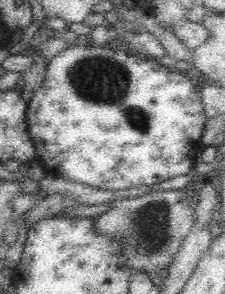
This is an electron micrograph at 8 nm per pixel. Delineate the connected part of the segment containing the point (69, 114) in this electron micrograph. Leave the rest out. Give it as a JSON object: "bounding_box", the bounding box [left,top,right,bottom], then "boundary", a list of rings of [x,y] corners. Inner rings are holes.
{"bounding_box":[26,44,207,191],"boundary":[[[71,44],[48,60],[44,82],[36,87],[32,98],[29,98],[27,102],[26,118],[29,135],[34,141],[36,158],[48,175],[55,175],[102,190],[119,191],[132,187],[150,186],[180,176],[180,174],[190,174],[199,154],[201,134],[207,121],[203,110],[200,95],[185,73],[167,69],[166,66],[160,66],[154,59],[141,58],[128,51],[110,47],[108,44],[103,46]]]}

